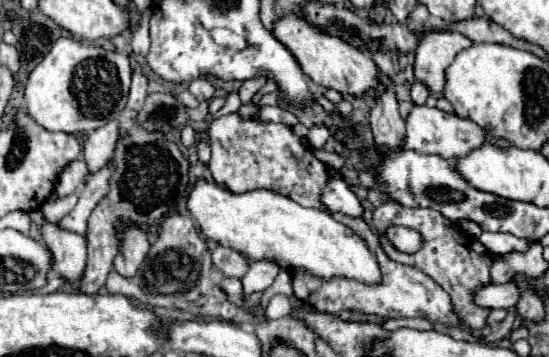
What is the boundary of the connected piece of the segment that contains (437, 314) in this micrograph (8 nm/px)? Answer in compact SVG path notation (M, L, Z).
M333 214L333 218L337 218L337 222L345 222L345 226L349 226L351 230L357 230L357 234L361 234L369 242L369 248L377 254L377 258L381 262L383 282L381 282L381 286L373 286L373 288L361 286L361 282L359 284L349 282L345 278L337 278L333 282L317 282L317 278L313 278L311 274L305 274L303 270L291 270L293 292L299 300L303 300L303 302L311 304L313 308L317 308L319 312L327 312L327 314L337 314L343 310L357 310L357 312L375 314L381 318L425 318L429 322L441 322L447 326L463 324L463 320L453 310L451 296L433 278L423 274L415 266L405 266L405 264L393 262L379 246L379 234L369 230L363 218L351 218L345 214Z

